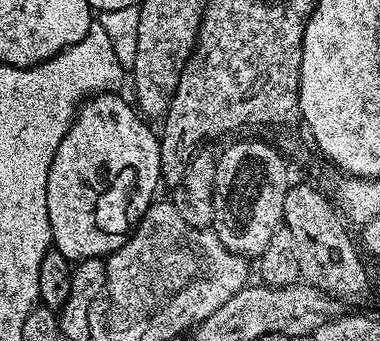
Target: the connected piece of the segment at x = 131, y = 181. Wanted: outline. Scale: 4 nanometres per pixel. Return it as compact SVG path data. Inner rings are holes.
M118 92L96 93L87 98L82 105L79 106L75 121L69 127L69 131L65 135L65 139L61 139L61 147L57 147L57 155L53 155L53 163L49 167L49 179L47 180L47 206L49 207L49 223L51 224L51 239L53 247L61 255L65 255L65 259L72 263L78 263L85 259L93 259L94 257L108 258L111 254L116 253L127 238L132 229L139 224L139 221L145 215L147 208L156 200L155 188L161 185L161 151L159 150L159 138L156 130L151 130L146 120L137 112L136 106L130 100L127 101L123 97L118 97Z

